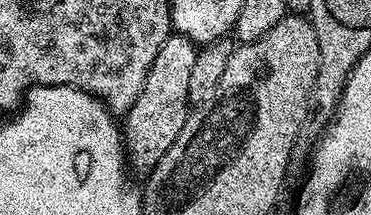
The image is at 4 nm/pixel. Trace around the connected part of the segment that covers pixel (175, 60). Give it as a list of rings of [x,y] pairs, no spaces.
[[[170,33],[163,41],[159,53],[155,53],[155,61],[151,61],[147,81],[143,81],[143,93],[139,93],[139,97],[135,97],[135,105],[124,112],[123,142],[127,159],[142,173],[155,169],[163,153],[175,145],[175,137],[179,137],[179,129],[183,129],[187,121],[191,110],[187,89],[198,50],[198,44],[192,43],[187,36]]]

